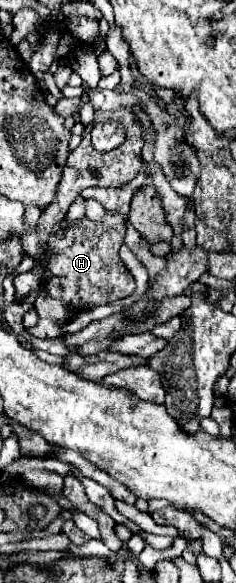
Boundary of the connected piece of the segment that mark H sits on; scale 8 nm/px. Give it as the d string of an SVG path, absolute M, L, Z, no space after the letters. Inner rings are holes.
M110 215L102 219L102 223L94 223L88 217L78 223L78 227L70 227L66 235L54 239L54 247L58 247L58 255L50 259L46 265L46 275L42 277L42 287L54 297L62 301L70 301L76 307L96 307L106 305L116 299L124 299L132 295L136 285L132 283L132 275L124 269L118 249L124 241L126 223L120 215Z

